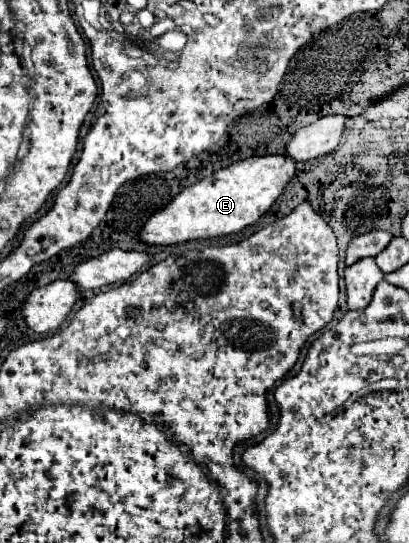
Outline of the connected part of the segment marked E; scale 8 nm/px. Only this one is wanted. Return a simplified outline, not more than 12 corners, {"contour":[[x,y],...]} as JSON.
{"contour":[[253,156],[179,192],[139,238],[177,244],[255,224],[295,176]]}

